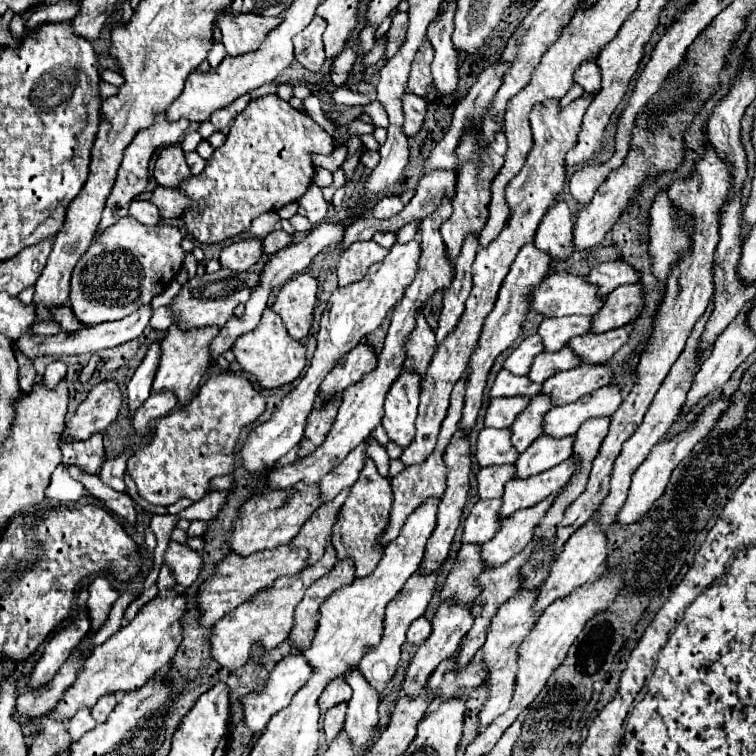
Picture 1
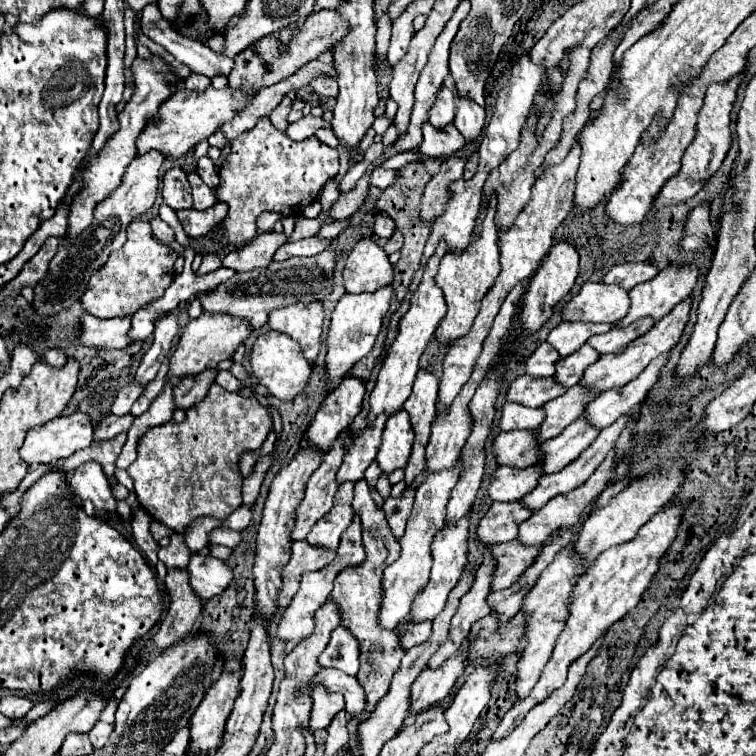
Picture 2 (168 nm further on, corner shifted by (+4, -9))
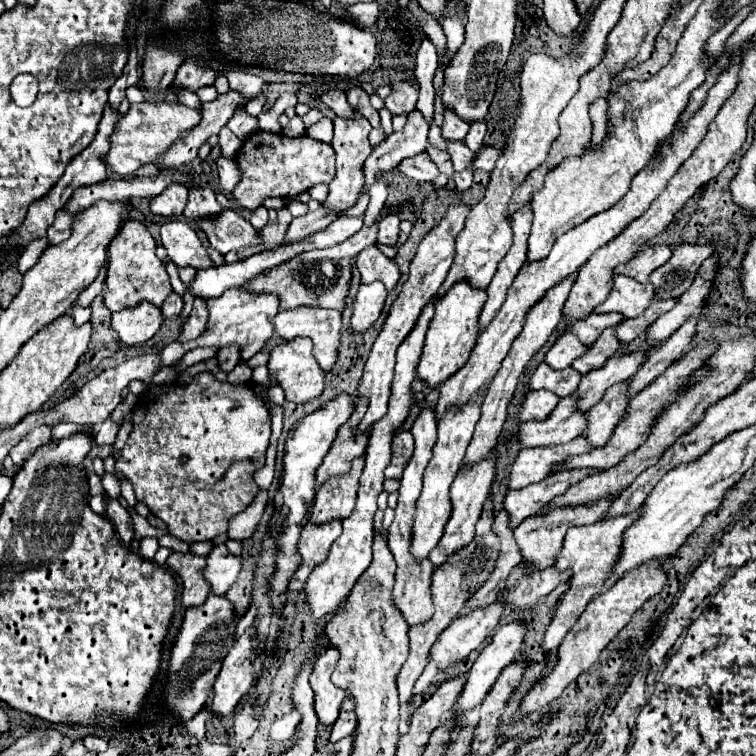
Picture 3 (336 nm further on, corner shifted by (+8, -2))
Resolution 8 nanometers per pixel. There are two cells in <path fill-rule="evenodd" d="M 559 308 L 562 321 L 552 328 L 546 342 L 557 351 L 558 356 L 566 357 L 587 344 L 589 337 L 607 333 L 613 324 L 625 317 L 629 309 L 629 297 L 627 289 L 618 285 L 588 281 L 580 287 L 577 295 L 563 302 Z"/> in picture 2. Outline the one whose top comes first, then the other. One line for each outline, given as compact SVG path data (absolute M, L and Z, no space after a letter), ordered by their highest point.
M602 282L584 283L578 294L560 305L563 322L615 324L629 309L627 289Z
M561 321L549 332L546 342L557 351L558 356L566 357L587 344L589 337L610 331L611 326L608 323Z

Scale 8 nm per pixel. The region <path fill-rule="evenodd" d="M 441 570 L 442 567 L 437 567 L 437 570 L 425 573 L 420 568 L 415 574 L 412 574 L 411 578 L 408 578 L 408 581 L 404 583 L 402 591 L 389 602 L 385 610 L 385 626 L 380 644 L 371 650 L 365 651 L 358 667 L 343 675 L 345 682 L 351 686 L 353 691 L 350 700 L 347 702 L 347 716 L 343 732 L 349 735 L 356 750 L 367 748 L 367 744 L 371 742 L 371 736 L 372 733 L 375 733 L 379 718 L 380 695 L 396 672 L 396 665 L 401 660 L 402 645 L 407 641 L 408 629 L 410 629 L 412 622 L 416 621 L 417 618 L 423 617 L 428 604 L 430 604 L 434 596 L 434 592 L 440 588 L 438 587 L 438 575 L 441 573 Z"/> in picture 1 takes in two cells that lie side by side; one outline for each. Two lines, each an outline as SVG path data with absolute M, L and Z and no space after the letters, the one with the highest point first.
M437 567L437 570L425 573L423 569L418 569L417 572L412 574L411 578L408 578L408 581L404 583L402 591L396 595L396 598L389 602L385 610L383 638L381 638L381 642L377 647L365 651L357 667L369 685L373 686L377 692L383 693L388 682L392 680L392 676L394 676L397 669L396 665L401 660L402 645L407 641L408 629L410 629L412 622L416 621L417 618L423 617L426 608L428 608L428 604L430 604L434 596L434 592L440 588L438 587L438 575L441 573L441 570L442 567Z
M357 667L345 673L343 677L353 691L347 702L343 732L349 735L356 750L363 750L371 742L372 733L375 733L381 693L369 685Z

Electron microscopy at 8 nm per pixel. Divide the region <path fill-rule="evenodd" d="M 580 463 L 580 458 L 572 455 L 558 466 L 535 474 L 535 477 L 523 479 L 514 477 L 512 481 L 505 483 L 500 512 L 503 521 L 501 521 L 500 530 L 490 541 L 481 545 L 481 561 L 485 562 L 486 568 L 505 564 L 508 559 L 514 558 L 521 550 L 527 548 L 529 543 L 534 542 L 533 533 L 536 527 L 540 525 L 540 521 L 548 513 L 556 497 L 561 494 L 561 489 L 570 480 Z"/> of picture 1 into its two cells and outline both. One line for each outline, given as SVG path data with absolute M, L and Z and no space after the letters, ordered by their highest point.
M572 455L558 466L535 474L535 477L523 479L514 477L512 481L505 483L501 518L504 519L518 510L528 509L552 493L561 491L580 463L580 458Z
M561 491L552 493L548 498L528 509L522 509L508 515L501 521L496 535L481 545L481 561L486 568L498 567L520 554L529 543L534 542L533 533L540 521L550 510Z

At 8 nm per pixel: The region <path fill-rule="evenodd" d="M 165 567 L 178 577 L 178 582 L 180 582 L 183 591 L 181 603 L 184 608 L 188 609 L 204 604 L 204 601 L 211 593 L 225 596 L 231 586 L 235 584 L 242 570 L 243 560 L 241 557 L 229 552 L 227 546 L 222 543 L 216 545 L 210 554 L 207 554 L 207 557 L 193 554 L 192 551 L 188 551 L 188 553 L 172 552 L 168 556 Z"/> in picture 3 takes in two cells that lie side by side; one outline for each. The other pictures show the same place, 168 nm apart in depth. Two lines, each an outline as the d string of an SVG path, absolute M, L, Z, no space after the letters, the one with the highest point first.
M218 544L207 554L207 566L203 571L204 579L210 584L211 593L225 596L235 584L242 567L241 557L228 551L225 544Z
M172 552L166 561L165 567L175 573L182 586L181 603L188 609L201 606L211 594L210 584L204 579L203 571L206 569L206 557L188 553Z

